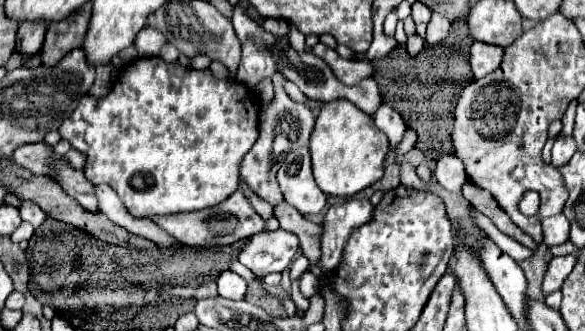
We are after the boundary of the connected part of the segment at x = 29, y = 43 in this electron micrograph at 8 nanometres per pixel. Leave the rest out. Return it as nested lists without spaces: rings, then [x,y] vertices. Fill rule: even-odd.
[[[20,23],[16,49],[26,55],[34,55],[40,51],[44,35],[46,35],[46,23]]]

